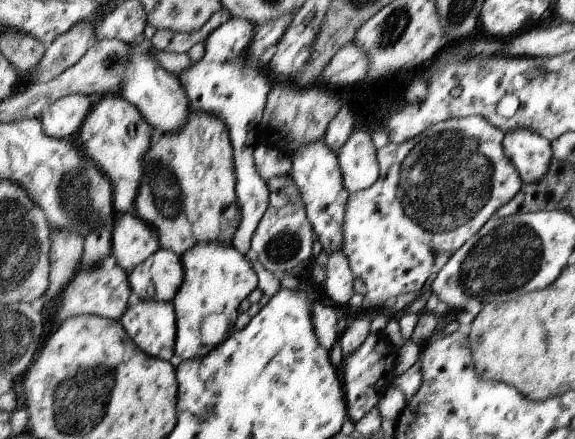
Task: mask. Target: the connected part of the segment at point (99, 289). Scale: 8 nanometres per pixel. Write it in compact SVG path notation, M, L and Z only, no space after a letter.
M106 254L102 262L98 262L94 268L81 268L78 276L66 286L64 296L60 296L54 304L51 312L52 325L62 324L66 318L72 318L76 314L88 314L105 317L111 320L122 318L122 314L128 309L128 298L130 298L130 288L126 270L120 268L118 260L112 254Z

